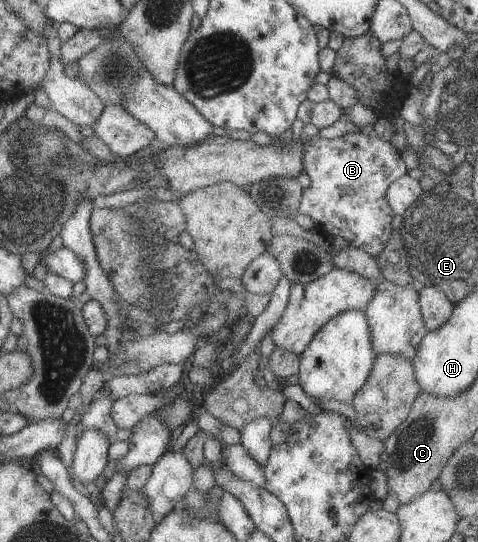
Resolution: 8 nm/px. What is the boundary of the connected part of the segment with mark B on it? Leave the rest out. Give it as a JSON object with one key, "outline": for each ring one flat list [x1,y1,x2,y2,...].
{"outline":[[359,130,344,133,333,139,320,138,319,134,311,136,303,144,301,163,303,172,308,175,309,184,308,187,303,188,298,214,308,216,316,226,322,226,322,230,328,236,342,238,350,246,363,250,372,258,376,258,392,232,390,220,394,214,385,195,387,188,394,180,406,174,406,168,400,155,400,151,392,143,380,140,376,136,366,136]]}

